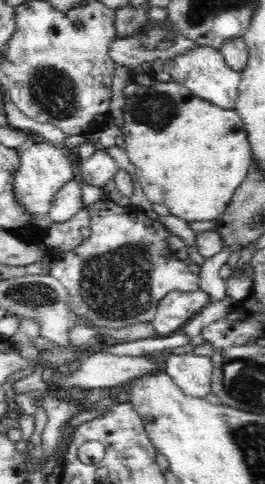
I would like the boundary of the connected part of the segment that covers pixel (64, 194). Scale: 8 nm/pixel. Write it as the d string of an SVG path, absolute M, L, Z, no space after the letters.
M74 178L60 187L47 214L53 223L65 223L83 207L85 205L81 198L81 185Z

